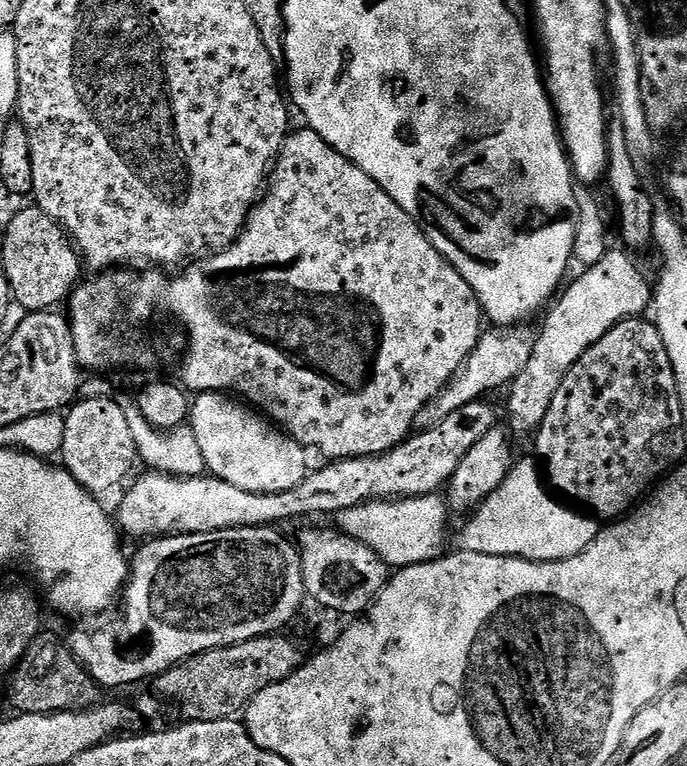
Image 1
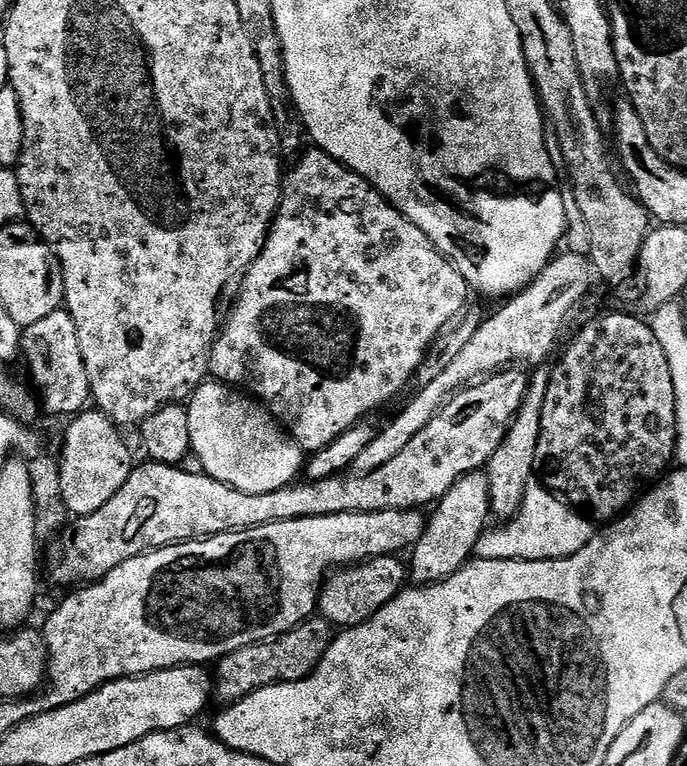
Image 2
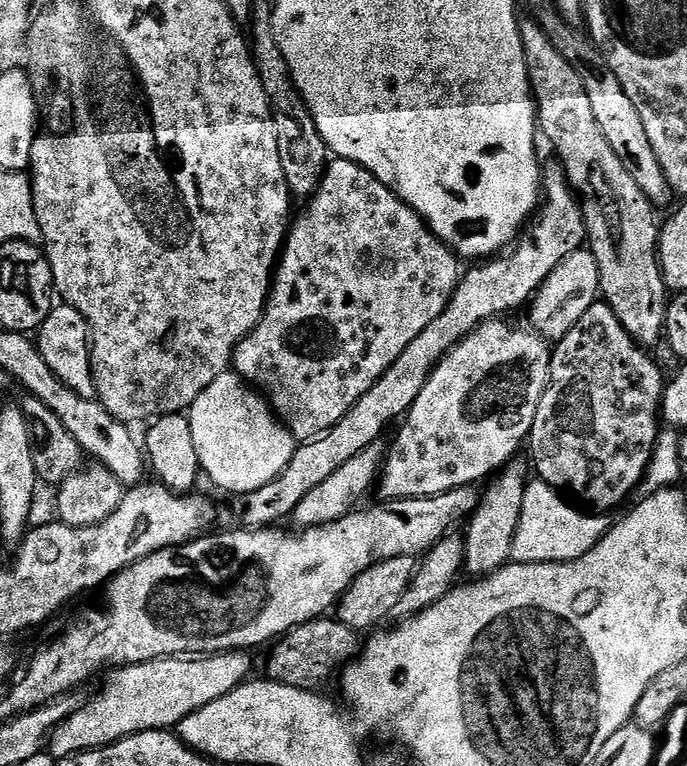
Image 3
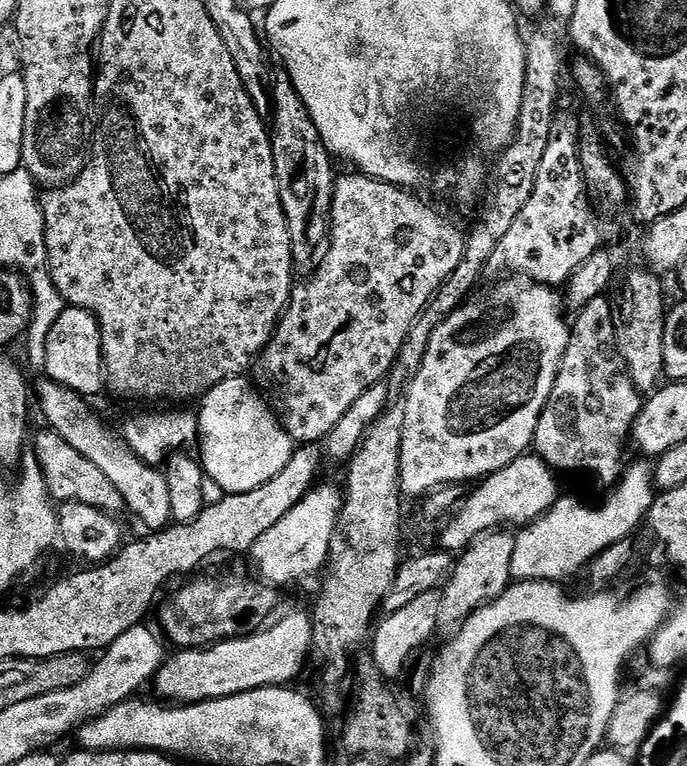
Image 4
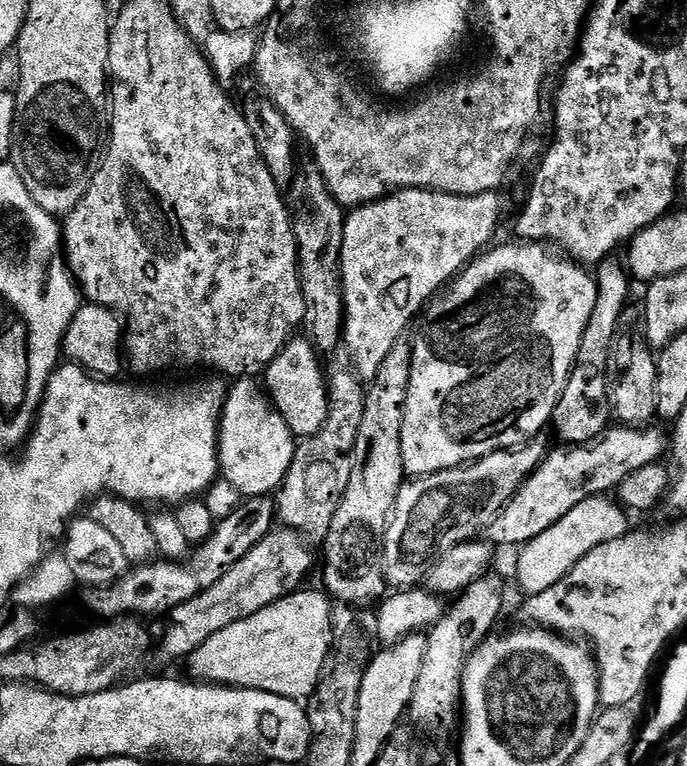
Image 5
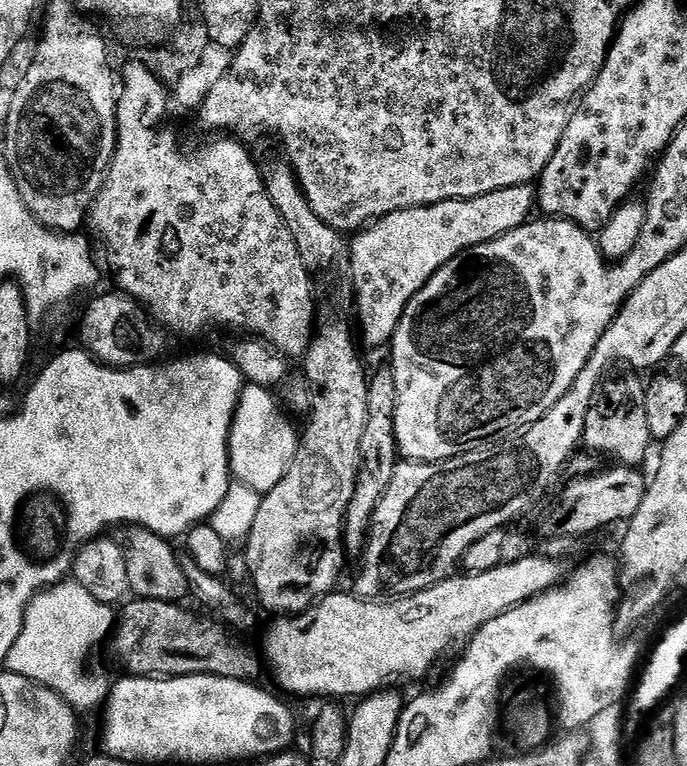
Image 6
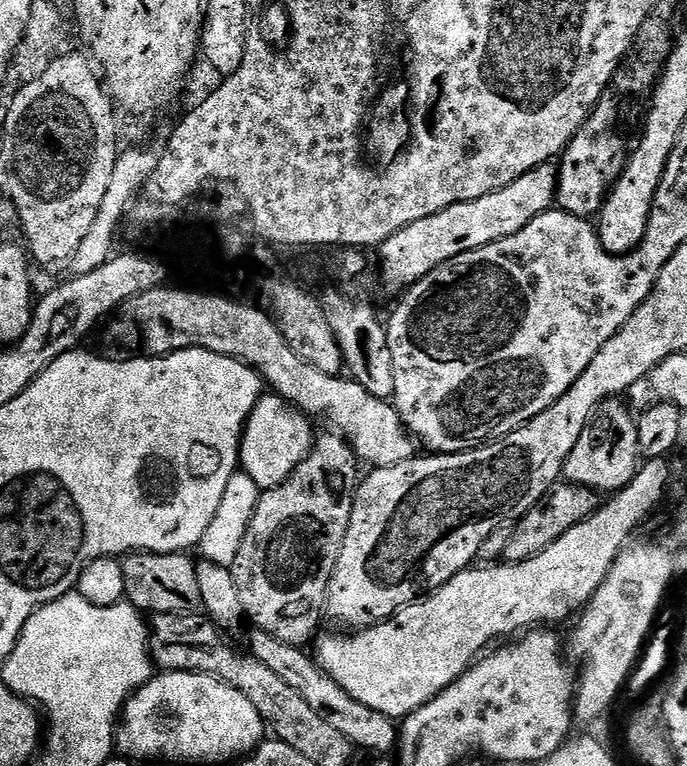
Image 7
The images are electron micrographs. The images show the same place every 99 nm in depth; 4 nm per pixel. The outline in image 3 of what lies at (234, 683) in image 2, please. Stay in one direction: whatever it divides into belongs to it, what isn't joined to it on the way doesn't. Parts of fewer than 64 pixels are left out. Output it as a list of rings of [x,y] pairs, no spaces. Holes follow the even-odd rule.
[[[321,618],[293,628],[291,632],[279,637],[271,648],[267,676],[271,683],[319,693],[323,689],[320,687],[330,683],[335,676],[337,679],[341,669],[361,651],[362,640],[353,628],[346,626],[340,619]]]

